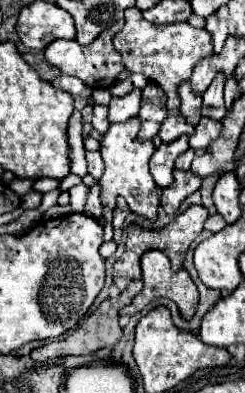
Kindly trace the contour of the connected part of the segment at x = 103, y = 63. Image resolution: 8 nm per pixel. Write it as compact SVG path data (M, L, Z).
M102 31L90 45L82 47L78 41L64 41L58 39L54 43L50 43L44 51L48 63L56 69L60 69L60 73L64 75L74 75L78 79L82 79L88 87L92 89L108 89L116 83L116 77L120 71L124 71L124 63L122 63L122 55L114 49L112 45L112 35L110 31Z

